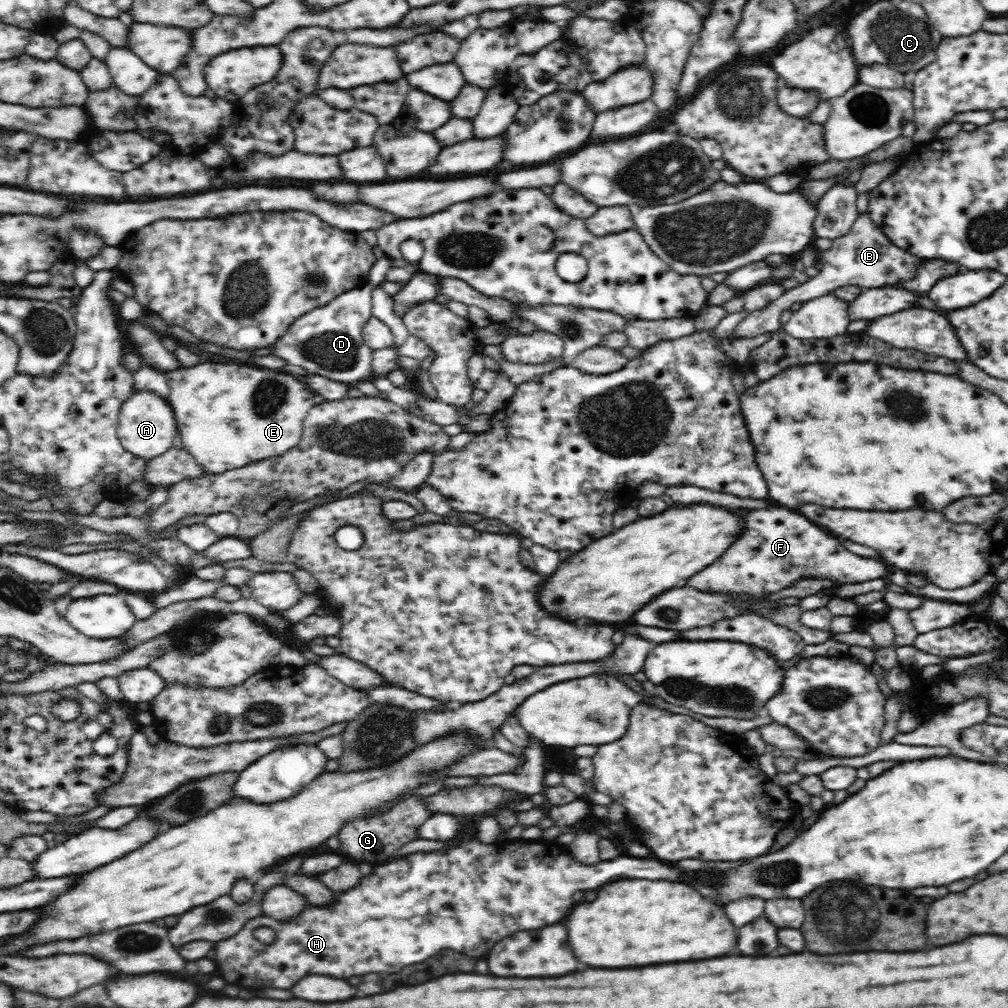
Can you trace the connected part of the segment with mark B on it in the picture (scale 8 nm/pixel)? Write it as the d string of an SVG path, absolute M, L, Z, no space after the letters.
M867 213L857 217L852 228L844 236L832 239L830 248L822 251L819 262L822 262L822 269L816 276L787 290L778 300L774 300L765 308L750 312L748 317L736 326L730 339L755 337L763 333L779 331L782 328L779 317L784 311L818 299L819 296L828 295L842 287L862 287L864 290L899 286L900 283L913 279L923 265L923 259L896 247L888 237L884 237Z

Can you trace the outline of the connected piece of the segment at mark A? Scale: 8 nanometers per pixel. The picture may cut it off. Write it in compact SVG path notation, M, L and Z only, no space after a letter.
M135 391L122 403L117 418L117 438L124 450L147 461L170 450L177 436L177 425L169 401L150 391Z

